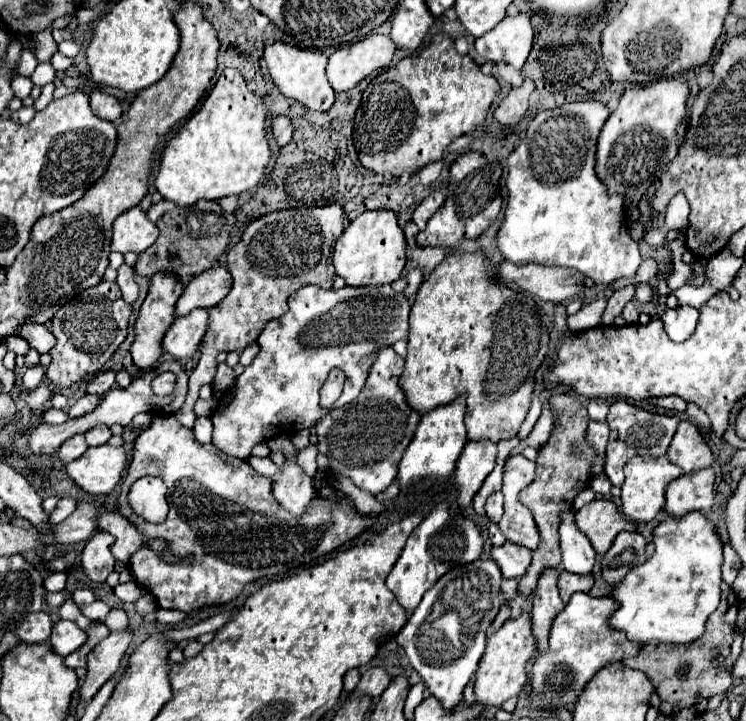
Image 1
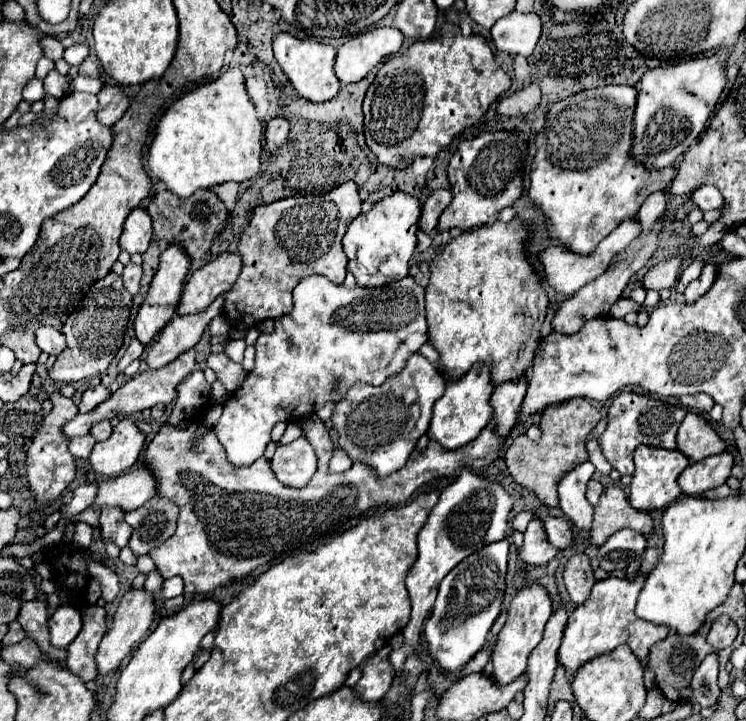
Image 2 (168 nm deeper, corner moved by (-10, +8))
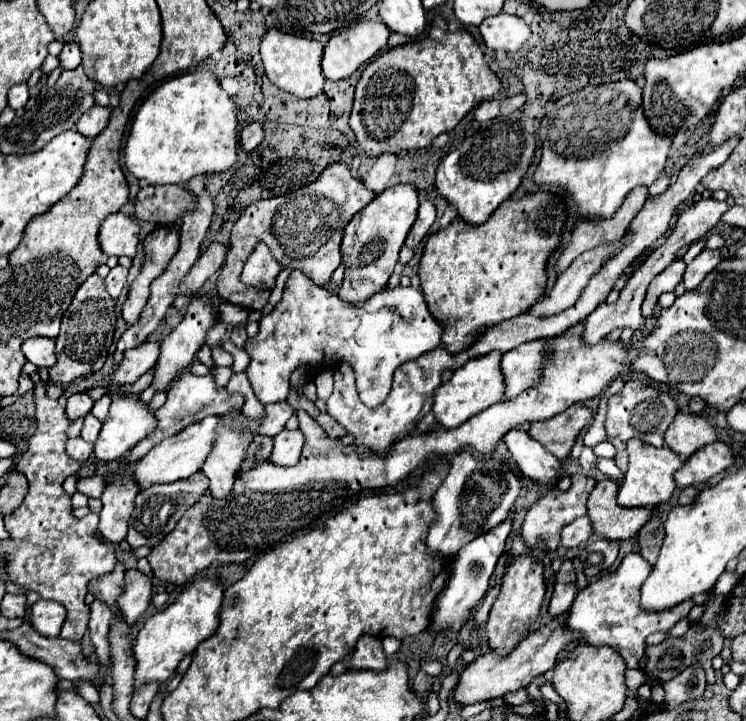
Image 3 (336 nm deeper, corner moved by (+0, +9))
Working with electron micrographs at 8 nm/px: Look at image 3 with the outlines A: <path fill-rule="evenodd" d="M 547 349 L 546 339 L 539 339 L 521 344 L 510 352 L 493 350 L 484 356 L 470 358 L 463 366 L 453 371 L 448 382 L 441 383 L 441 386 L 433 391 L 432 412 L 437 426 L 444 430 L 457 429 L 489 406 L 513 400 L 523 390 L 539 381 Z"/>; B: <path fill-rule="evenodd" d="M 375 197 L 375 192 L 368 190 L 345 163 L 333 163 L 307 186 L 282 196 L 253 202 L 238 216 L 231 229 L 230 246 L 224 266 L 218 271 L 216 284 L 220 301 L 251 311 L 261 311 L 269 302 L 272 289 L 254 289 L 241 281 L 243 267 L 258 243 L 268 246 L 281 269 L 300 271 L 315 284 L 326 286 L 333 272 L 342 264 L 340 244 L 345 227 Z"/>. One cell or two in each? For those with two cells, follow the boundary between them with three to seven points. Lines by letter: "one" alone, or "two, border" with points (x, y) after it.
A: two, border (503, 353), (499, 366), (503, 380), (504, 400)
B: one

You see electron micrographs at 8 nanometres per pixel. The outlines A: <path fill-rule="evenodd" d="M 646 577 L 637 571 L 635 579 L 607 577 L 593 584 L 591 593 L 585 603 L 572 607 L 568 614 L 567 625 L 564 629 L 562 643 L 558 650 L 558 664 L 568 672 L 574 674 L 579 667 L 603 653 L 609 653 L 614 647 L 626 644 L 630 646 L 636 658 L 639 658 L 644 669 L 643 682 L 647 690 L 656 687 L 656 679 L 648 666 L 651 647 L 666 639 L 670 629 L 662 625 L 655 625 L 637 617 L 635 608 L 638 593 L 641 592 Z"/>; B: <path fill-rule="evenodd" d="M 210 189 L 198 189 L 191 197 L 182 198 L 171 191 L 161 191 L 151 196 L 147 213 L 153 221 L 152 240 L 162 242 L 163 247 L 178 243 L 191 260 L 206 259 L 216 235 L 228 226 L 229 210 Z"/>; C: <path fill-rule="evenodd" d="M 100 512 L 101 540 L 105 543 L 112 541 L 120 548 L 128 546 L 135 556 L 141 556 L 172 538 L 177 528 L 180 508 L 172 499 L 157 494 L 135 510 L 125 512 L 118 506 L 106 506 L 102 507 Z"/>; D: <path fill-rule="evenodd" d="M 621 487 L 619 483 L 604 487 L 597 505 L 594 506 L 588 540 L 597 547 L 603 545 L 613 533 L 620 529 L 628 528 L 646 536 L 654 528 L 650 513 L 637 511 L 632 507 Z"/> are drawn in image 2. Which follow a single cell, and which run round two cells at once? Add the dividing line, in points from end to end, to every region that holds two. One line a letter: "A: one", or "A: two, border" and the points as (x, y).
A: one
B: one
C: two, border (126, 512), (123, 515), (124, 521), (131, 528), (128, 545)
D: one

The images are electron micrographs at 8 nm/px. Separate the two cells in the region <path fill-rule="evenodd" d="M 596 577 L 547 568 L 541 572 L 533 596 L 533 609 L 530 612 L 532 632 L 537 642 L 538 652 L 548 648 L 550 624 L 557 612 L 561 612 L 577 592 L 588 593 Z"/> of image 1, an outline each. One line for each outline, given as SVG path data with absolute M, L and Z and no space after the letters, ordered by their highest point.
M547 568L541 572L538 585L533 596L533 609L530 612L532 632L537 642L538 652L545 652L548 648L548 634L550 624L557 612L565 608L559 590L558 578L560 570Z
M560 569L558 590L563 603L569 603L571 596L577 592L588 593L594 585L596 577L581 575Z

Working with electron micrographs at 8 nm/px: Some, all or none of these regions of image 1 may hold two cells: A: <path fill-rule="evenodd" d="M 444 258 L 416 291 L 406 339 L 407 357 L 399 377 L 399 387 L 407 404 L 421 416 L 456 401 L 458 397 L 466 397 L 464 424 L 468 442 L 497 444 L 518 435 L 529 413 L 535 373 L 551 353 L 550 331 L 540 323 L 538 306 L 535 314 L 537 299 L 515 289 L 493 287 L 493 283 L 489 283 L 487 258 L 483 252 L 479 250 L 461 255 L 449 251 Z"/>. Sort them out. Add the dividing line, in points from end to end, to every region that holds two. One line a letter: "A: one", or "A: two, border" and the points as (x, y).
A: one

